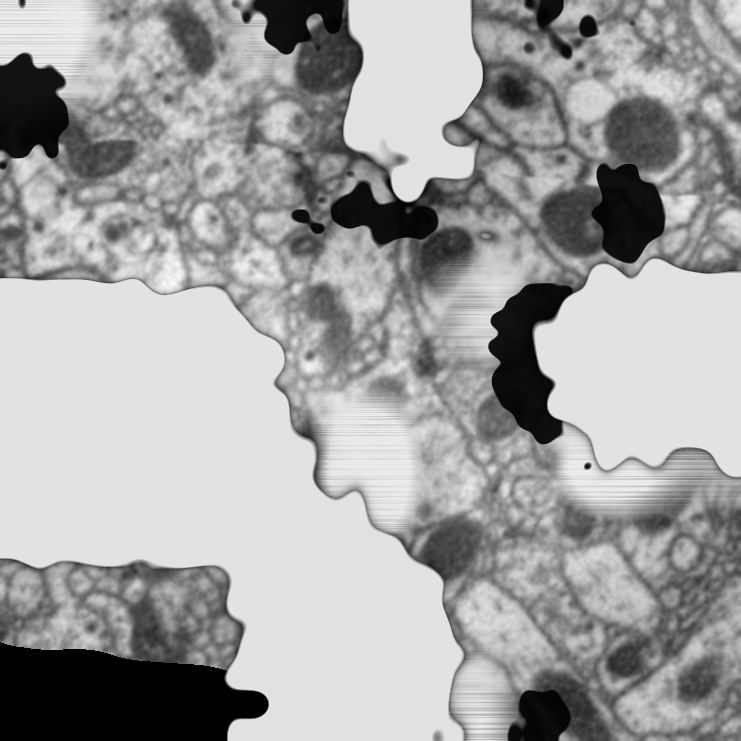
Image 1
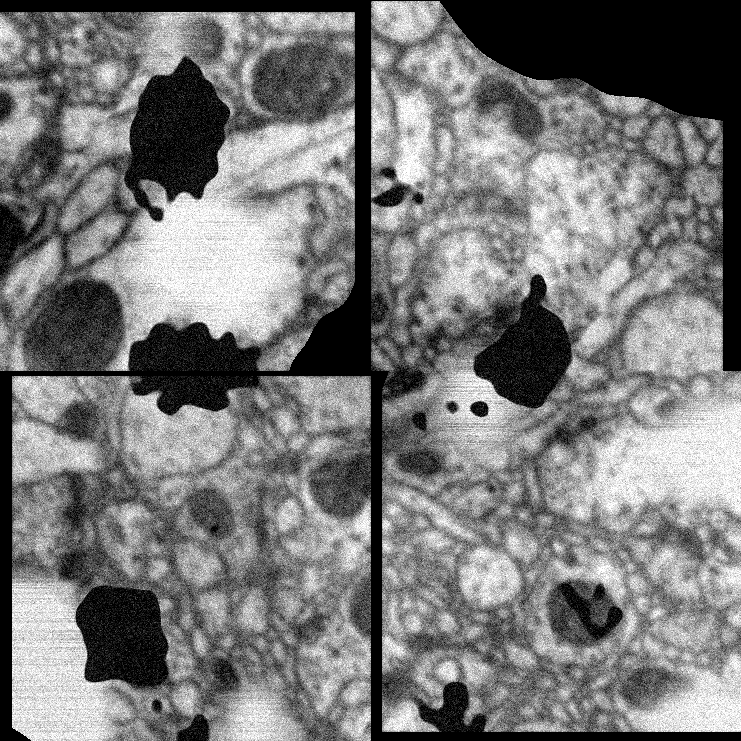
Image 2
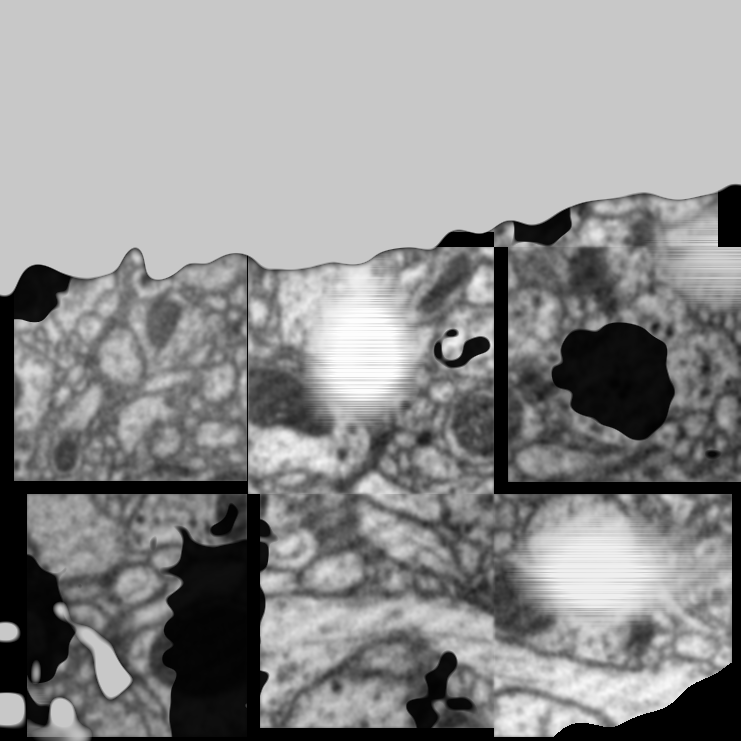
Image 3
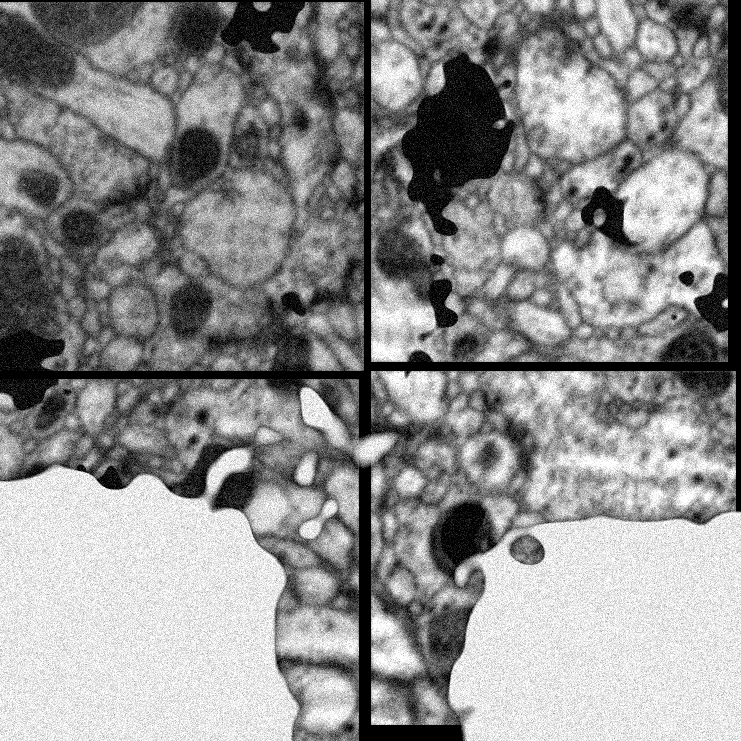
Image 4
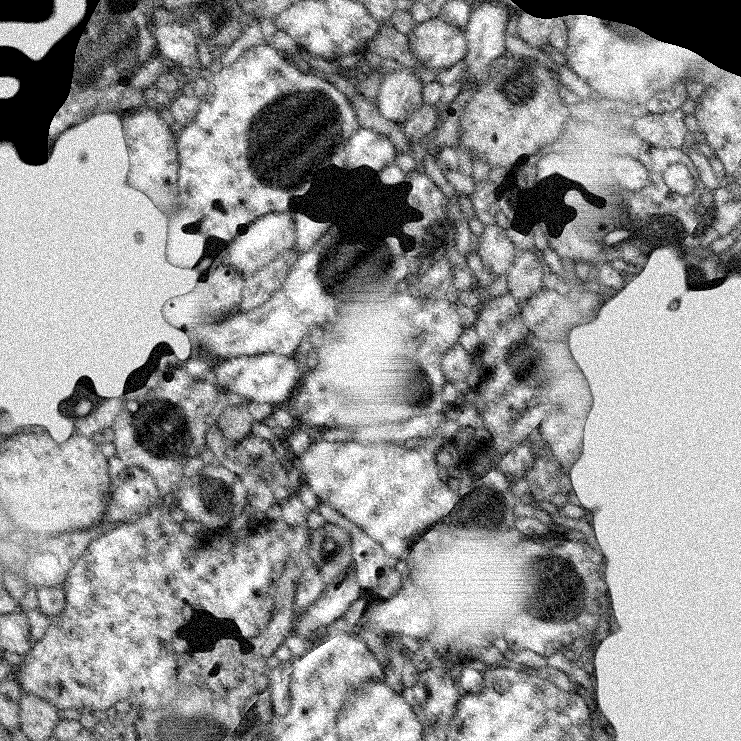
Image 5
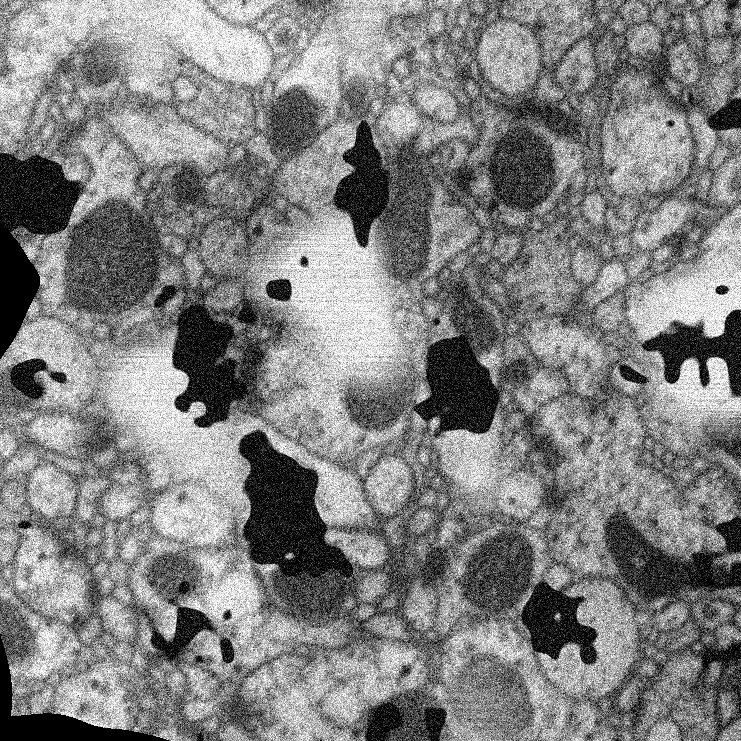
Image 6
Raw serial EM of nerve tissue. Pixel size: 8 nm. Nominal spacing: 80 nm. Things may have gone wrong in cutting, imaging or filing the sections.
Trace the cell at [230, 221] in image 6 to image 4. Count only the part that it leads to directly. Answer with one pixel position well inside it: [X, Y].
[135, 307]

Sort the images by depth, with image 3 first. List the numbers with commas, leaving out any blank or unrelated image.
3, 2, 5, 4, 1, 6

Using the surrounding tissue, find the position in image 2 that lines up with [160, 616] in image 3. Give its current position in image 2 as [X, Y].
[11, 342]

